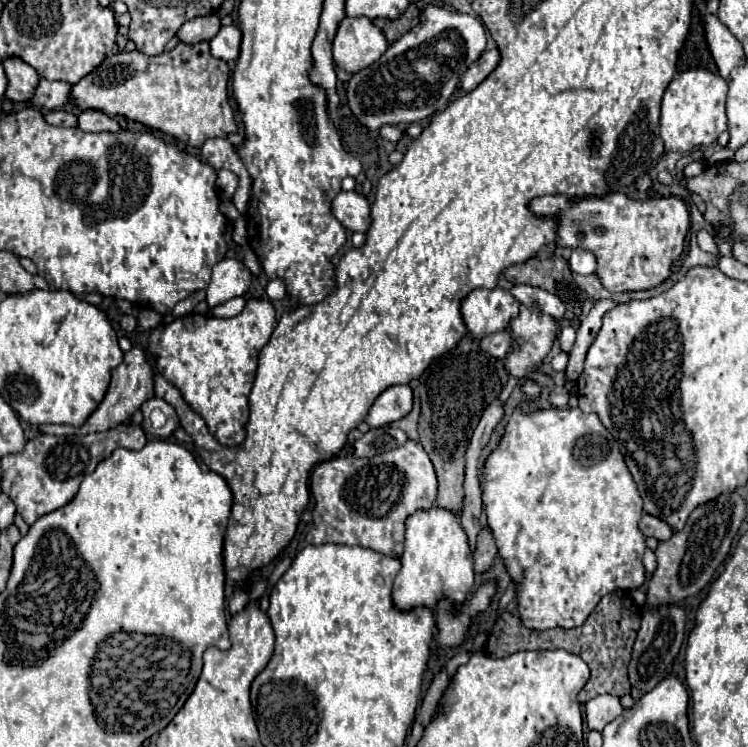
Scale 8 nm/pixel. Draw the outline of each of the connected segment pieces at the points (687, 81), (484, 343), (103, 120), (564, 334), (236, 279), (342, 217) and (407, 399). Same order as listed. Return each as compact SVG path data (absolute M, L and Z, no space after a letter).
M691 69L683 71L675 77L665 89L661 103L661 139L665 143L665 151L689 153L695 147L711 145L725 129L725 99L727 99L727 81L707 69Z
M497 331L497 333L491 333L483 339L477 339L477 347L493 357L503 357L509 347L511 347L511 337L509 337L509 331Z
M95 109L81 111L77 117L77 127L81 131L97 131L97 133L99 131L119 131L119 123L113 117L101 111L95 111Z
M565 325L563 329L561 329L561 333L559 333L559 343L561 343L561 349L563 351L569 351L571 347L573 347L573 343L575 343L575 329L571 327L571 325Z
M223 259L213 267L211 283L207 287L209 307L227 303L229 299L241 297L251 285L249 269L237 259Z
M341 191L331 203L331 213L349 231L365 233L371 225L369 201L355 191Z
M393 385L385 389L367 413L365 423L369 427L383 427L405 417L413 407L413 393L409 385Z

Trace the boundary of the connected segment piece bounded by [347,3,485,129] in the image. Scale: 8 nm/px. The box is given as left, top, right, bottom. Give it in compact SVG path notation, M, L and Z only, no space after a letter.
M431 3L421 13L419 25L391 43L379 63L351 77L347 87L349 107L367 129L379 129L385 123L409 125L423 121L447 107L459 77L479 59L483 49L485 27L479 19Z

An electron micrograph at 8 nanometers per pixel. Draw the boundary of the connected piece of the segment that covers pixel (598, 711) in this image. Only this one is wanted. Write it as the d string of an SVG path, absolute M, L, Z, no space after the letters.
M597 695L585 705L587 727L595 731L603 731L603 727L617 719L621 713L623 713L621 701L615 695Z

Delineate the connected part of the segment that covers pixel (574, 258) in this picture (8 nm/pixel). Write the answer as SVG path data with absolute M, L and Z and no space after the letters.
M573 249L573 255L569 259L569 267L573 273L591 275L597 271L597 257L587 249Z

